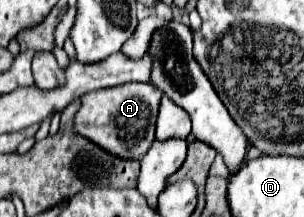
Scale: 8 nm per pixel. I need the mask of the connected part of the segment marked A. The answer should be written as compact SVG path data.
M122 84L120 88L106 88L104 92L94 90L84 96L80 96L80 108L74 116L74 132L78 136L84 136L104 152L122 158L122 160L142 160L144 154L150 150L154 140L154 126L158 116L158 104L160 104L162 92L156 90L152 84Z

